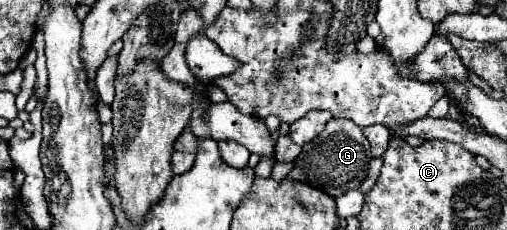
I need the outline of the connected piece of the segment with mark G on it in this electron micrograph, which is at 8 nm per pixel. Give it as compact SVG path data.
M332 119L316 139L302 147L302 153L296 157L288 177L322 189L332 197L340 197L342 193L358 189L362 185L362 181L368 177L370 159L372 159L370 143L364 137L362 127L348 119Z

